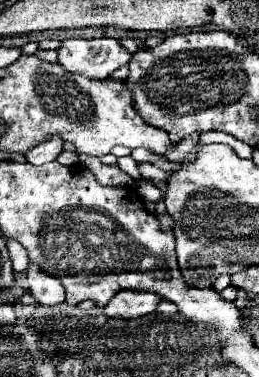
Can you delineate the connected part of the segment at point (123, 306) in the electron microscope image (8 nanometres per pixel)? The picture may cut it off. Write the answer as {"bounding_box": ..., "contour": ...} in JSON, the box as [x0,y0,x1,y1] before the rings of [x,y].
{"bounding_box":[104,290,146,320],"contour":[[[120,290],[104,308],[104,316],[126,318],[126,320],[144,316],[144,312],[146,310],[138,310],[138,292],[134,290]]]}

